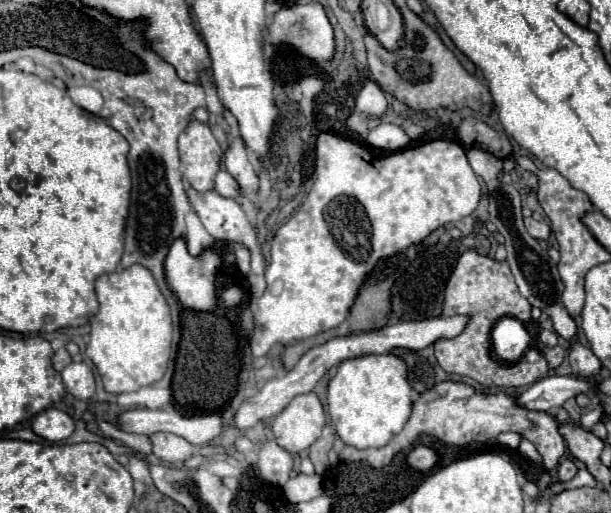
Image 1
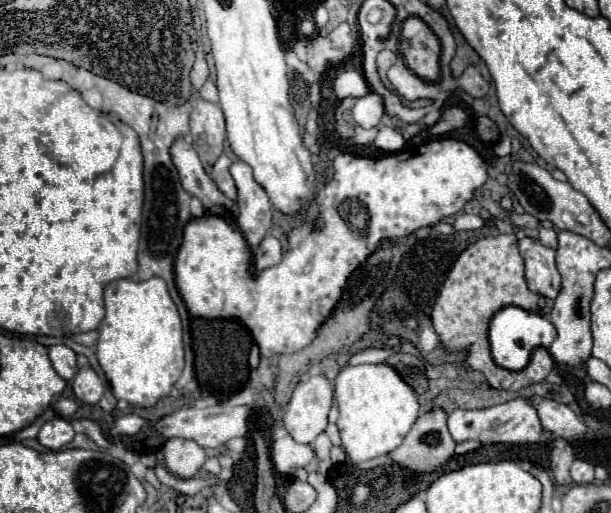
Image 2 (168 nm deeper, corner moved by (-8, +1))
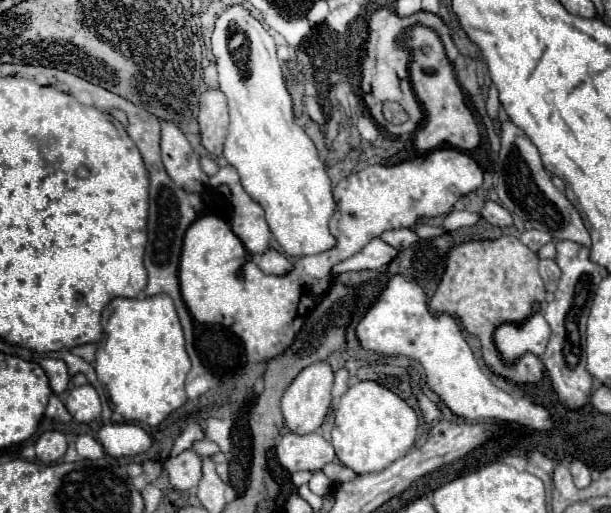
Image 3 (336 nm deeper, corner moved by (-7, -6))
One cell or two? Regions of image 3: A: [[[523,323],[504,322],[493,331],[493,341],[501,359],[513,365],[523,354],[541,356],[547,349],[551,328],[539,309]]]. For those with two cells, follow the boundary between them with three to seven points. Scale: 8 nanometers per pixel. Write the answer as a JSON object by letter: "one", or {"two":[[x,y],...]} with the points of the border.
{"A":"one"}

